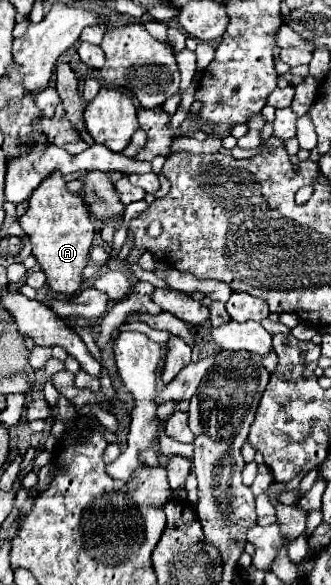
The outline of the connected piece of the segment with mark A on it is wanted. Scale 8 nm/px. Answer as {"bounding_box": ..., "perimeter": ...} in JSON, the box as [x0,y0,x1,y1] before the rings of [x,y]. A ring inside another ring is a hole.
{"bounding_box":[20,173,96,297],"perimeter":[[[54,173],[48,179],[44,179],[28,203],[30,203],[30,209],[20,217],[20,225],[32,241],[32,247],[34,247],[32,253],[46,275],[46,283],[54,293],[72,297],[80,291],[84,283],[82,271],[88,265],[88,253],[90,253],[92,239],[96,233],[94,223],[90,221],[90,213],[86,215],[86,205],[82,203],[82,197],[66,189],[62,173]],[[56,227],[60,227],[62,231]]]}

